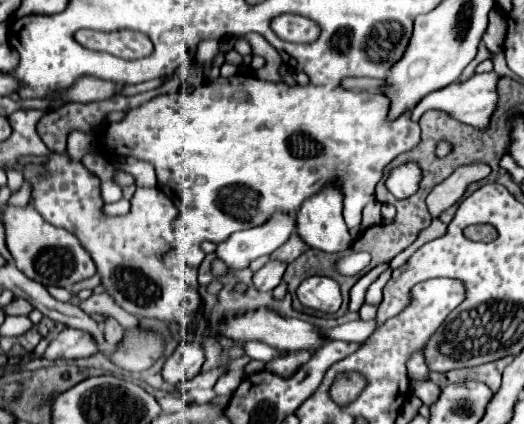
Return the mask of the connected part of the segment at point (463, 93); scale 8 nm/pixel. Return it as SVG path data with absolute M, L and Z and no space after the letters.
M486 72L486 74L474 74L470 80L466 80L464 84L452 84L444 90L438 90L434 92L432 96L426 96L412 112L412 120L418 122L422 118L422 114L426 110L444 110L448 112L452 118L464 122L464 124L470 124L474 128L480 128L484 130L490 122L490 116L496 108L496 100L498 100L498 94L496 94L496 80L498 80L498 74L496 72Z

